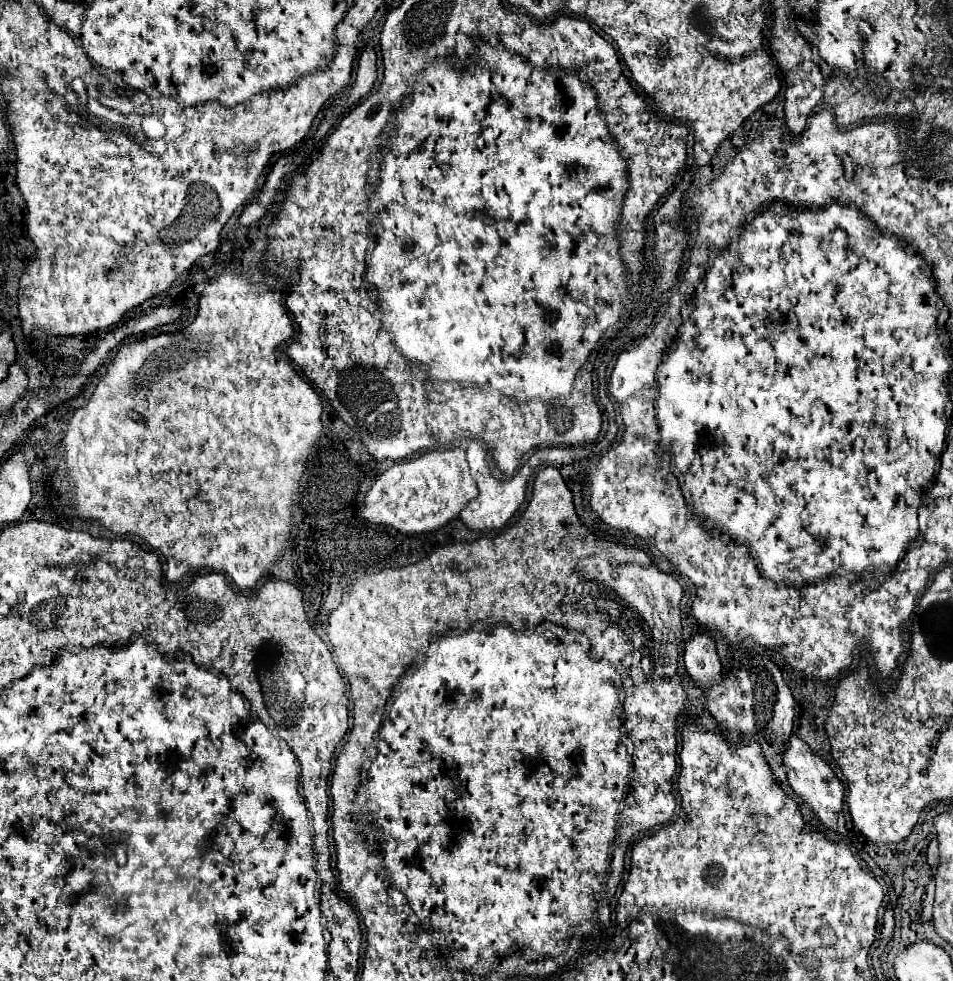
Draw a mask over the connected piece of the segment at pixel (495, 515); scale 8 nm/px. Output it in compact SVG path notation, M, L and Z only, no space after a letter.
M471 440L467 446L467 462L469 462L471 474L477 482L479 494L475 500L471 500L471 504L467 504L467 508L463 508L463 512L459 512L461 522L471 530L499 530L499 528L503 528L513 518L513 514L519 510L519 506L523 504L525 490L527 490L527 478L533 472L533 466L525 464L513 476L499 478L497 474L493 474L493 470L489 470L487 460L489 460L489 452L485 448L481 448L477 440Z

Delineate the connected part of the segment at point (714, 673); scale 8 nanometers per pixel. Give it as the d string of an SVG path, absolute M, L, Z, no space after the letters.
M695 632L685 644L683 658L687 672L703 690L721 680L721 660L717 656L715 640L709 632Z

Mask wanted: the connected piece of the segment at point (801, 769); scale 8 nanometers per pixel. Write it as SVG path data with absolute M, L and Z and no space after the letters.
M791 736L783 748L783 764L785 764L785 772L787 772L787 782L789 786L795 790L795 794L817 814L819 822L835 832L845 834L845 816L843 816L843 800L845 797L845 787L839 778L835 776L835 772L831 770L831 766L827 766L821 756L817 756L801 738Z

